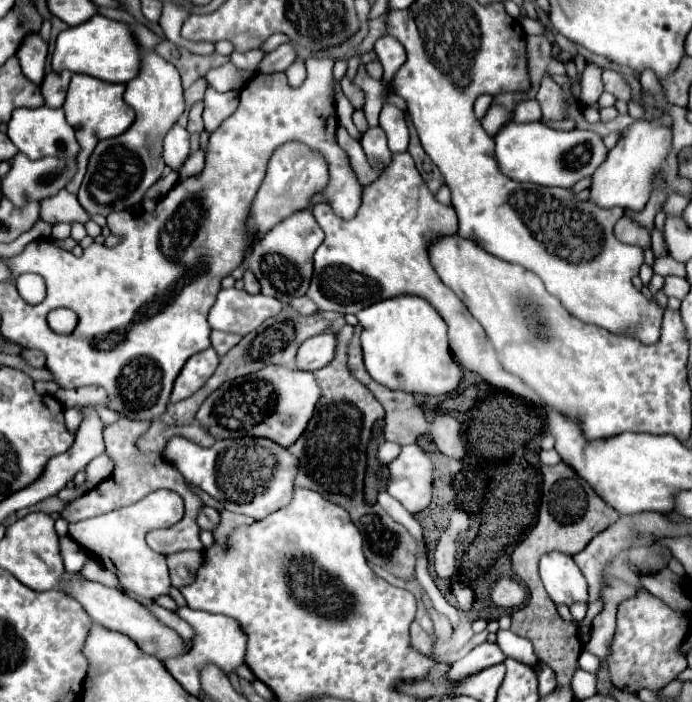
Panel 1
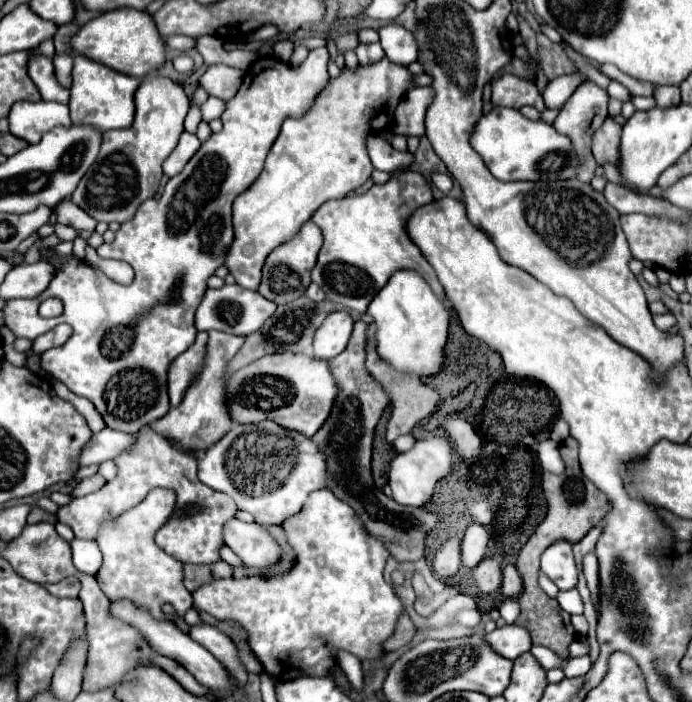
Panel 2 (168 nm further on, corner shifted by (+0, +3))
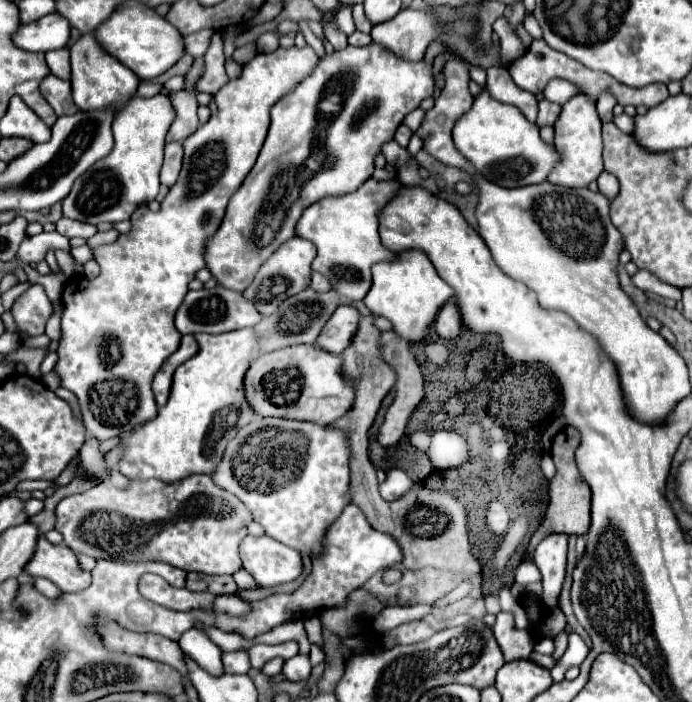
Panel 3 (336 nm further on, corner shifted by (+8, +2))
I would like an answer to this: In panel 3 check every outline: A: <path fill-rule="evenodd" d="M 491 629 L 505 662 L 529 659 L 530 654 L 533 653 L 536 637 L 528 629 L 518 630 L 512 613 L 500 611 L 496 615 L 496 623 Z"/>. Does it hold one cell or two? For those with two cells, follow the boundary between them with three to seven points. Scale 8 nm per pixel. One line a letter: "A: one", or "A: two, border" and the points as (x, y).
A: one

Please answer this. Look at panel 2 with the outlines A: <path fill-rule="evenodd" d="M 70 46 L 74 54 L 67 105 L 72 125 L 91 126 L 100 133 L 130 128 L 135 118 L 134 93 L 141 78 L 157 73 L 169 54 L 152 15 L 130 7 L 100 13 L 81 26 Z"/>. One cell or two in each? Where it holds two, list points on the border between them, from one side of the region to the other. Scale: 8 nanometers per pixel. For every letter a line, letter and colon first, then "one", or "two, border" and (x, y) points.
A: two, border (74, 54), (84, 55), (112, 69), (140, 79)

